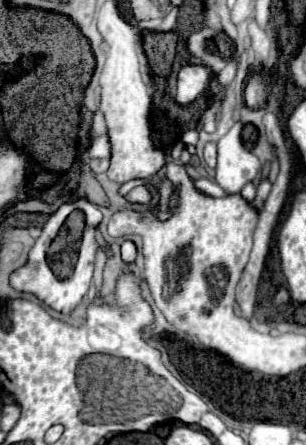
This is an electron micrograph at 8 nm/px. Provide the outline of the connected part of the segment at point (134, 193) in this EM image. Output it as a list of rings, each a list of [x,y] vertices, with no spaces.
[[[137,186],[127,194],[129,202],[139,202],[139,204],[149,204],[151,202],[151,190],[147,186]]]

